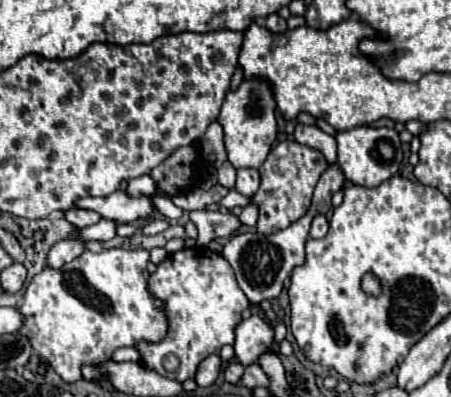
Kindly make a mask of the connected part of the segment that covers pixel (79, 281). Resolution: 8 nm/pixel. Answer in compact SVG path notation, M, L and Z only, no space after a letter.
M107 249L107 251L85 251L75 261L59 269L43 269L37 273L25 289L25 303L19 309L25 317L21 333L29 337L33 349L49 361L53 371L65 381L79 381L81 365L95 365L109 361L113 351L119 347L133 347L147 339L151 343L161 341L167 331L167 321L161 303L147 291L147 261L149 251L145 249Z

